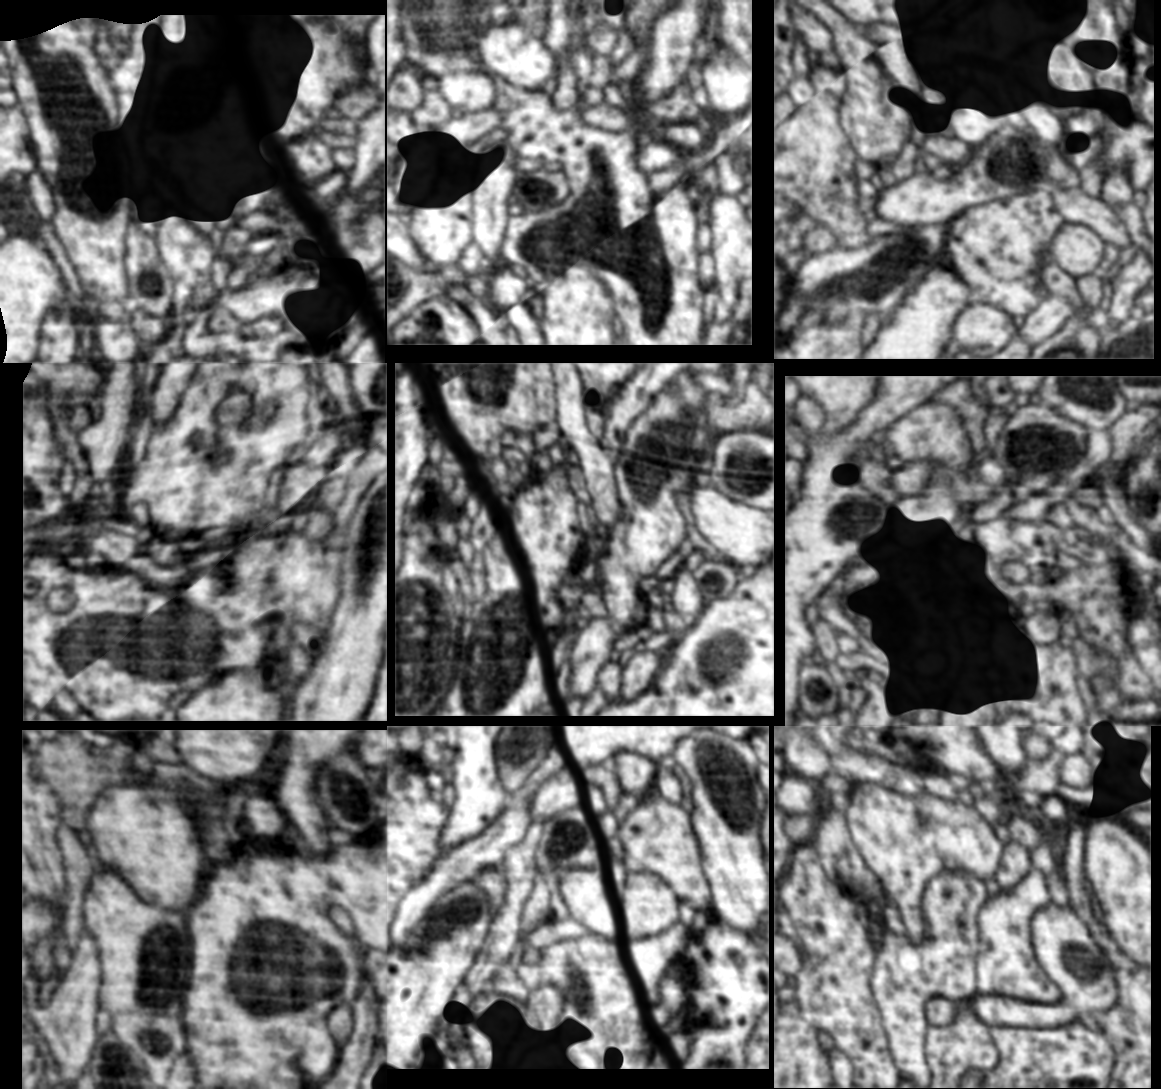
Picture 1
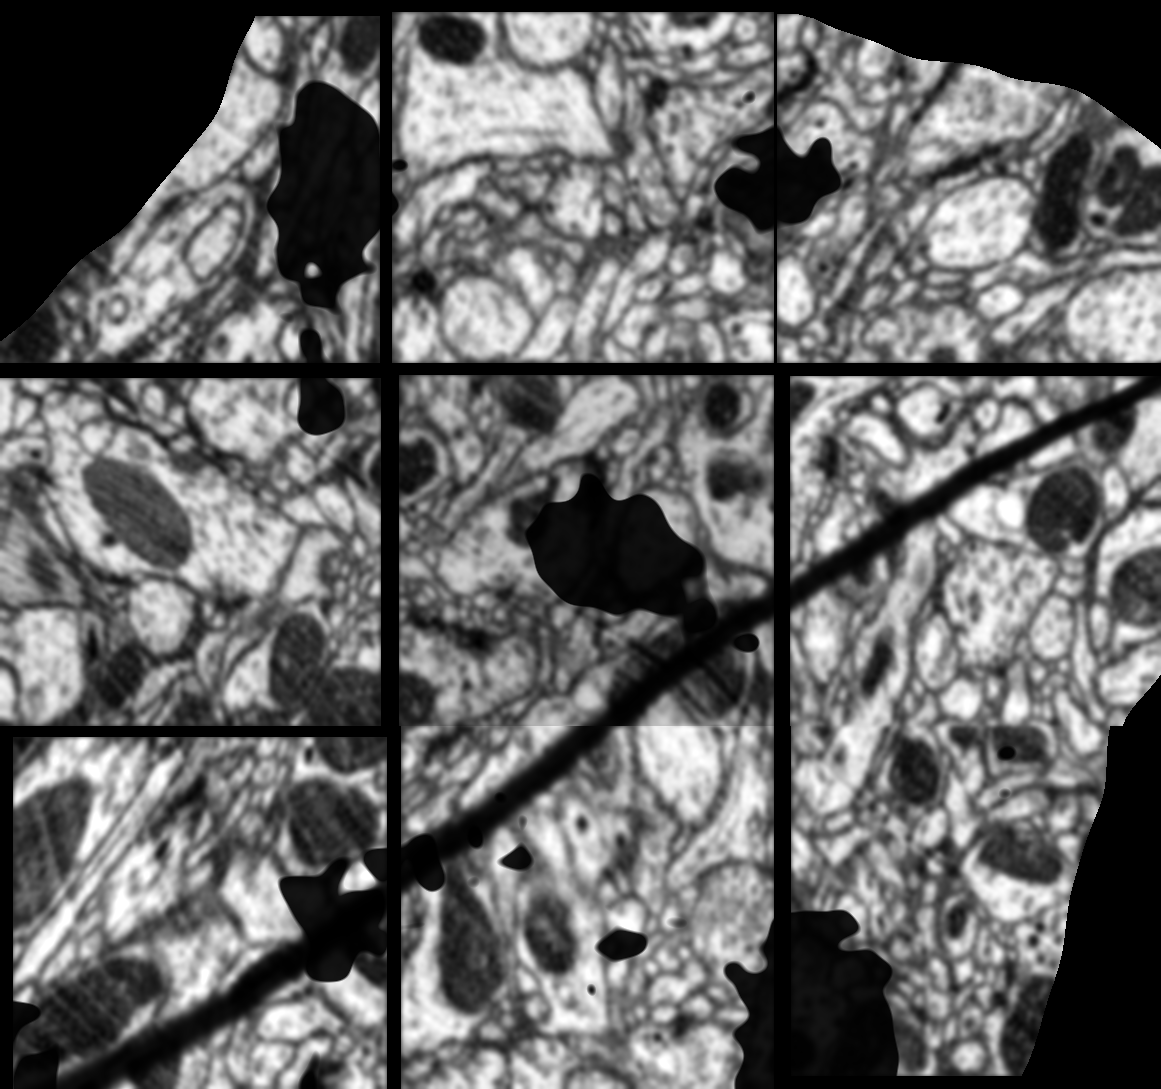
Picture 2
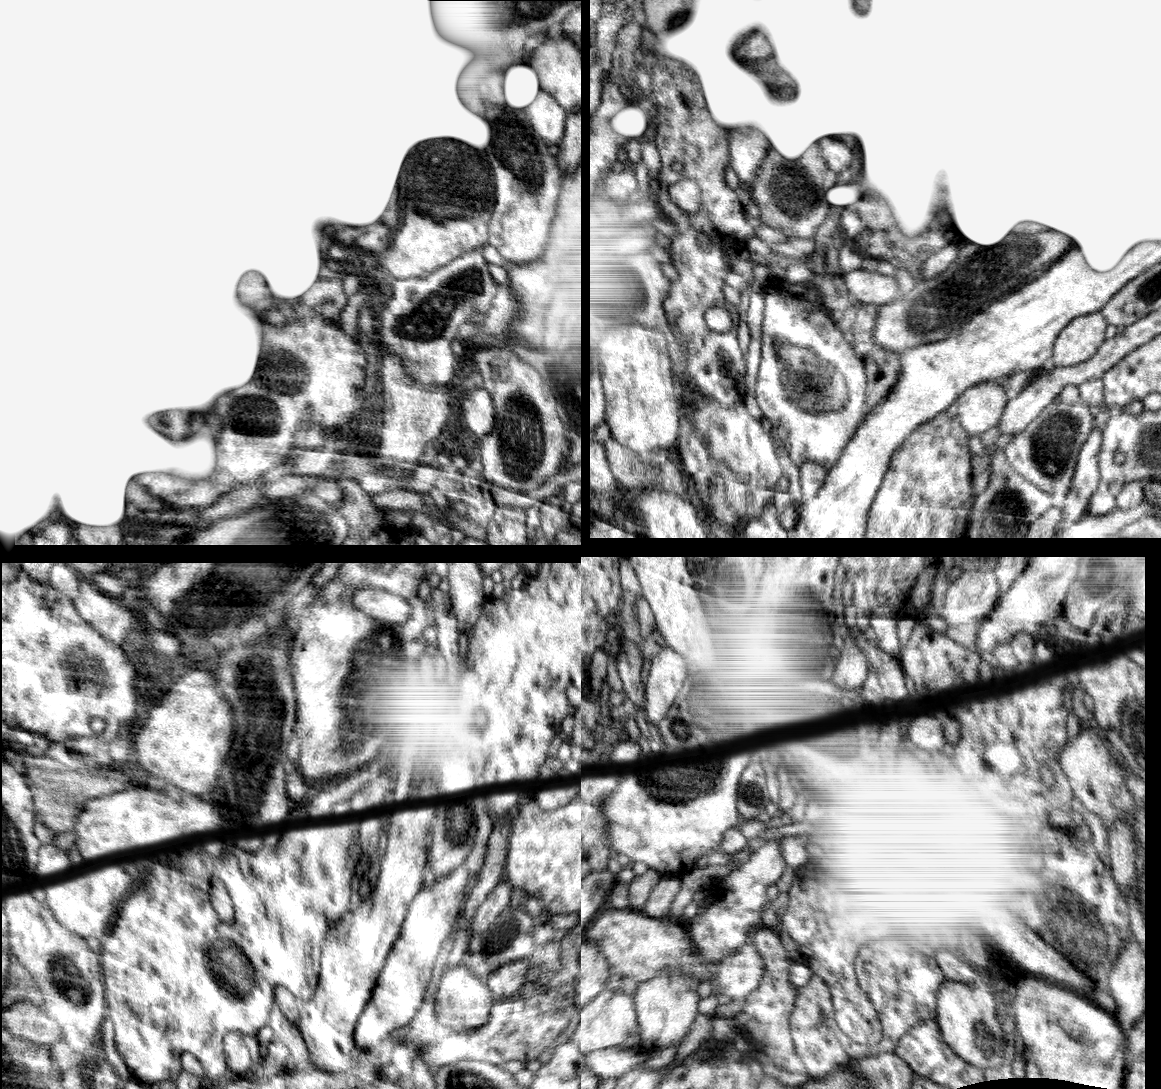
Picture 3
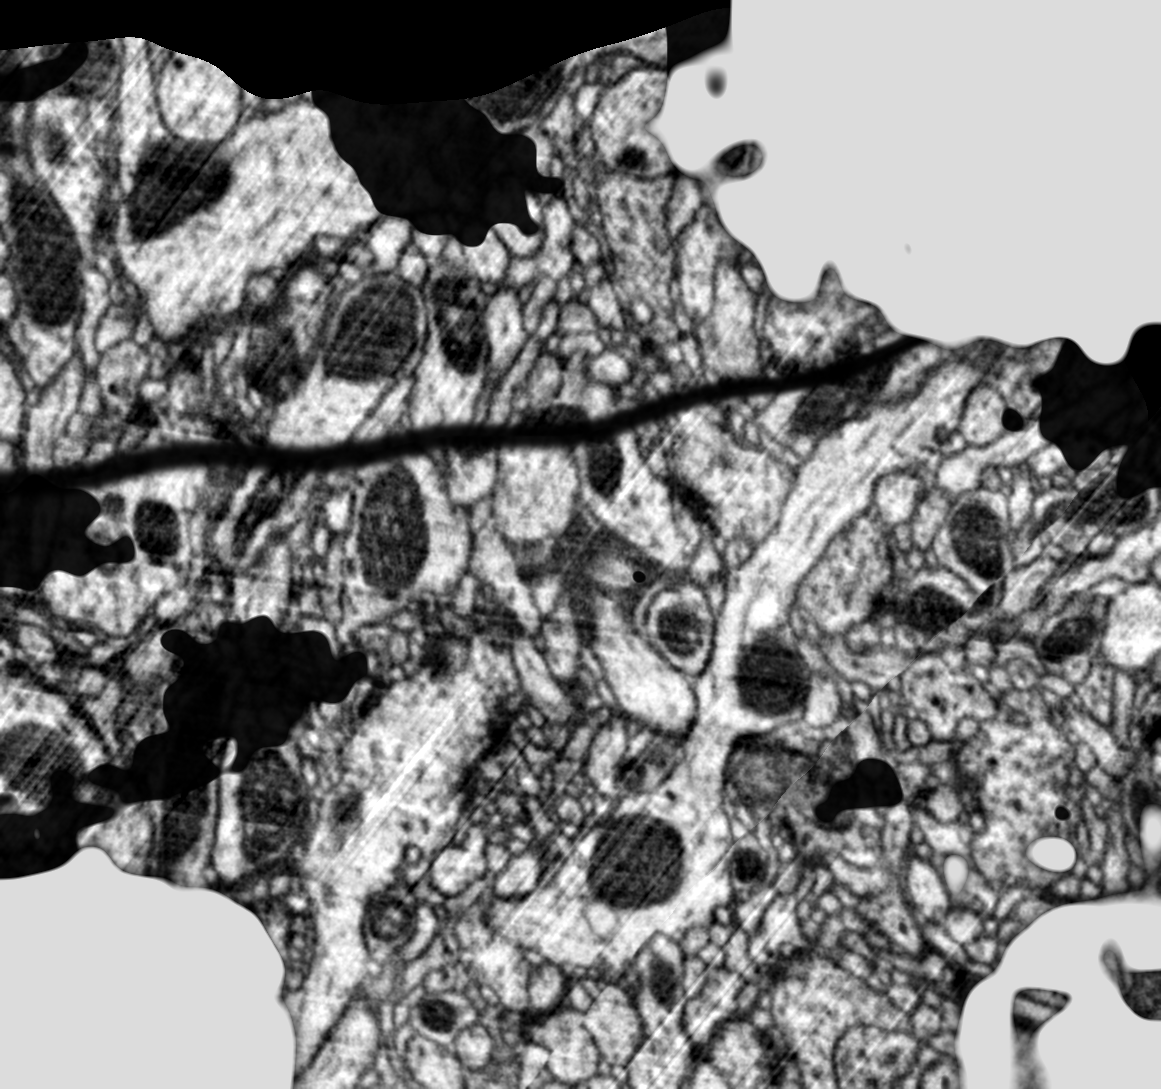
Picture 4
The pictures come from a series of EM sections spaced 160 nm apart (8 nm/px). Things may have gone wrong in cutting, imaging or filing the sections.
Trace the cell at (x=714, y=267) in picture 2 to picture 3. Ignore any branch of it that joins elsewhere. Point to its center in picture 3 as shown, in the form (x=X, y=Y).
(x=548, y=116)

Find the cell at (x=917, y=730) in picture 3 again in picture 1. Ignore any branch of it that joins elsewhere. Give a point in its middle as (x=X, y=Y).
(x=1044, y=627)

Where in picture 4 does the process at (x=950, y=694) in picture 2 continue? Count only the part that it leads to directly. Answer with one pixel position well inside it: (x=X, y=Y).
(x=960, y=473)

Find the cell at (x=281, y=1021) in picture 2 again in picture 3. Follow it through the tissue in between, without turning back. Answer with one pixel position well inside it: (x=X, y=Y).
(x=581, y=981)

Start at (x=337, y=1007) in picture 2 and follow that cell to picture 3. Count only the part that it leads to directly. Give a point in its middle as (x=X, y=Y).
(x=648, y=949)

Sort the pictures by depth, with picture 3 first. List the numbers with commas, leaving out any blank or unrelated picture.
3, 4, 1, 2

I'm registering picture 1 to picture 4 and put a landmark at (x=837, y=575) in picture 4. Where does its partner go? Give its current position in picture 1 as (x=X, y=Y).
(x=937, y=422)

